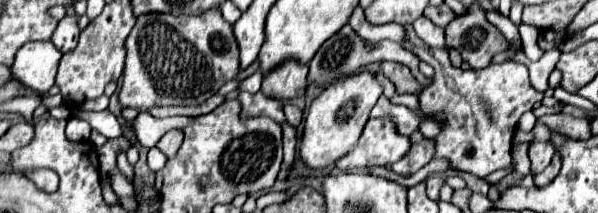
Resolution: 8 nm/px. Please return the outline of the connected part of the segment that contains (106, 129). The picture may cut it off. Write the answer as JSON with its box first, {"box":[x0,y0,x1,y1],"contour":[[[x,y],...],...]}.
{"box":[74,110,122,139],"contour":[[[74,110],[74,116],[87,120],[92,129],[97,130],[107,139],[113,139],[122,135],[122,130],[117,117],[109,110],[101,112]]]}

